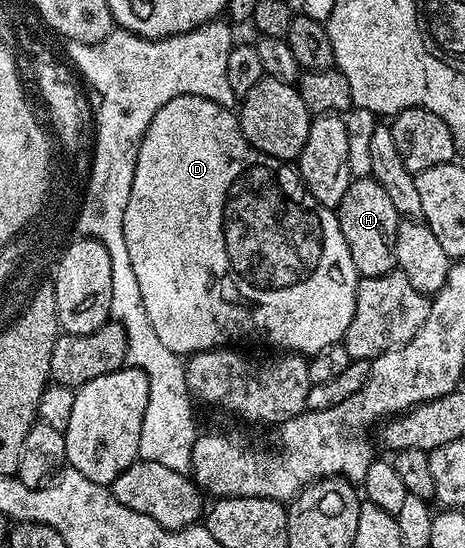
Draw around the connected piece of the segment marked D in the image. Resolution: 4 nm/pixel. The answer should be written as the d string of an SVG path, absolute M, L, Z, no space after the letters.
M184 94L184 95L181 95L181 96L180 96L180 97L179 97L179 98L169 98L169 100L167 100L167 102L165 102L165 103L164 103L164 107L163 107L163 108L160 108L160 109L159 109L159 110L157 110L157 112L155 112L155 113L154 113L154 114L153 114L153 115L152 115L152 121L151 121L151 122L150 122L150 124L149 124L149 126L148 126L148 129L147 129L147 131L146 131L146 132L145 132L145 134L144 134L144 136L143 136L143 137L141 137L141 139L140 139L140 149L139 149L139 150L138 150L138 152L137 152L137 154L136 154L136 156L137 156L137 159L138 159L138 163L136 163L136 165L135 165L135 166L134 166L134 180L133 180L133 182L132 182L132 196L131 196L131 198L130 198L130 199L128 199L128 201L127 201L127 202L126 202L126 210L125 210L125 211L124 211L124 233L125 233L125 234L126 234L126 250L127 250L127 251L128 251L128 252L129 252L129 254L130 254L130 258L131 258L131 259L132 259L132 261L133 261L133 262L134 262L134 274L138 274L138 275L139 275L139 276L140 276L140 289L141 289L141 290L142 290L142 302L143 302L143 303L144 303L144 304L145 304L145 305L146 305L146 306L147 306L147 308L148 308L148 317L149 317L149 318L150 318L150 322L151 322L151 323L152 323L152 325L153 325L153 326L154 326L154 330L158 330L158 338L162 338L162 339L163 339L163 340L164 340L164 341L165 341L165 342L166 342L166 346L170 346L170 347L171 347L171 348L172 348L172 350L173 350L173 351L175 351L175 352L176 352L176 353L177 353L177 354L191 354L191 353L193 353L193 352L202 352L202 351L205 351L205 350L207 350L207 349L210 349L210 348L214 348L214 347L217 347L217 346L224 346L224 345L227 345L227 344L228 344L228 343L229 343L229 342L236 342L236 341L232 341L232 340L244 340L244 339L246 339L246 338L247 338L247 336L249 336L249 338L250 338L250 339L252 339L252 340L265 340L265 342L266 342L266 343L268 343L268 344L273 344L273 346L274 346L274 347L276 347L276 348L273 348L273 349L276 349L276 350L291 350L291 351L293 351L293 352L295 352L295 353L297 353L297 354L311 354L311 353L314 353L314 352L317 352L317 351L318 351L318 350L322 350L322 346L330 346L330 345L331 345L331 344L338 344L338 343L341 343L341 341L343 341L343 339L344 339L344 335L345 335L345 334L346 334L346 330L347 330L347 329L348 329L348 323L349 323L349 322L350 322L350 318L354 318L354 306L355 306L355 305L356 305L356 285L357 285L357 283L358 283L358 273L357 273L357 271L356 271L356 263L355 263L355 262L354 262L354 258L353 258L353 257L352 257L352 256L349 256L349 252L350 252L350 246L349 246L349 245L348 245L348 240L347 240L347 238L345 238L345 236L344 236L344 235L343 235L343 232L342 232L342 226L341 226L341 225L340 225L340 218L339 218L339 215L336 215L336 214L334 214L334 215L333 215L333 213L332 213L332 216L331 216L331 214L330 214L330 213L328 213L328 212L331 212L331 211L328 211L328 210L326 210L326 208L325 208L325 206L326 206L326 205L324 205L324 204L323 204L323 203L322 203L322 202L318 202L318 198L314 198L314 194L313 194L313 193L312 193L312 192L311 192L311 191L310 191L310 190L309 190L309 189L308 189L308 188L307 188L307 187L306 187L306 186L305 186L305 184L304 184L304 181L303 181L303 180L301 180L301 178L300 178L300 174L299 174L299 171L296 171L296 170L294 170L294 168L293 168L293 165L292 165L292 164L291 164L291 163L289 163L289 161L287 161L287 160L280 160L280 159L279 159L279 158L278 158L278 157L277 157L277 156L271 156L271 155L270 155L270 154L268 154L268 153L266 153L266 152L263 152L263 150L262 150L262 149L261 149L261 148L256 148L256 147L255 147L255 145L253 145L253 144L252 144L252 143L251 143L251 142L250 142L250 141L249 141L249 140L247 140L247 139L245 139L245 136L244 136L244 132L243 132L243 131L242 131L242 129L240 129L240 126L239 126L239 123L238 123L238 120L237 120L237 117L236 117L236 116L235 116L235 115L233 115L233 114L234 114L234 112L233 112L233 109L232 109L232 108L231 108L231 107L228 107L228 106L226 106L226 107L224 107L224 106L222 106L222 105L221 105L221 104L219 104L219 103L218 103L218 102L214 102L214 101L213 101L213 100L211 100L211 98L210 98L210 97L209 97L209 96L203 96L203 97L201 97L201 98L197 98L197 97L194 97L194 96L191 96L191 95L189 95L189 94Z

